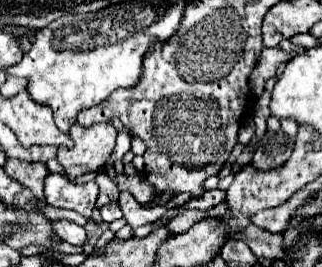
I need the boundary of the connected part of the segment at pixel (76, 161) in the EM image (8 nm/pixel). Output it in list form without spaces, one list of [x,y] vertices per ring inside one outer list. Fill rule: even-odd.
[[[96,123],[92,127],[74,125],[70,137],[74,141],[72,149],[58,147],[58,163],[66,169],[68,179],[76,179],[90,171],[100,171],[116,143],[116,129],[112,123]]]

